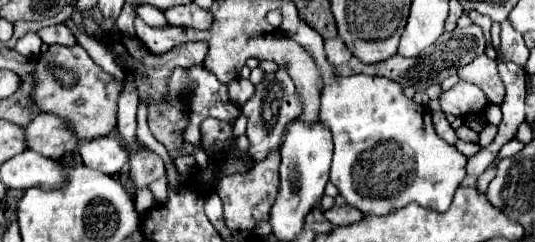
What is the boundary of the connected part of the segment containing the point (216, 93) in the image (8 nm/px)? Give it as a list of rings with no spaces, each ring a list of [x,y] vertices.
[[[192,66],[192,68],[174,68],[172,76],[166,84],[166,96],[164,104],[170,104],[174,100],[180,100],[188,108],[188,128],[184,128],[182,136],[190,144],[200,144],[200,122],[208,116],[218,120],[236,120],[240,116],[240,110],[230,102],[228,88],[222,84],[212,72],[208,72],[204,66]]]

